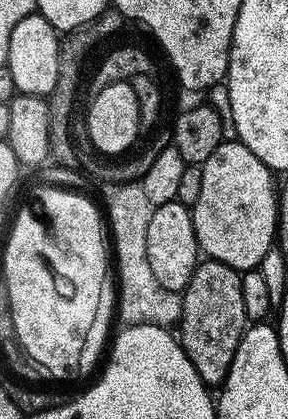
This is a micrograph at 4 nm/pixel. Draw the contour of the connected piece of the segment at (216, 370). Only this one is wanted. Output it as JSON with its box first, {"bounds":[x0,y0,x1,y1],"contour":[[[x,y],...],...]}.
{"bounds":[181,259,249,385],"contour":[[[204,259],[195,267],[193,278],[188,282],[181,299],[181,343],[189,362],[193,362],[204,384],[222,385],[233,362],[233,354],[249,324],[245,314],[245,298],[241,298],[241,274],[237,269],[225,266],[221,262]]]}

